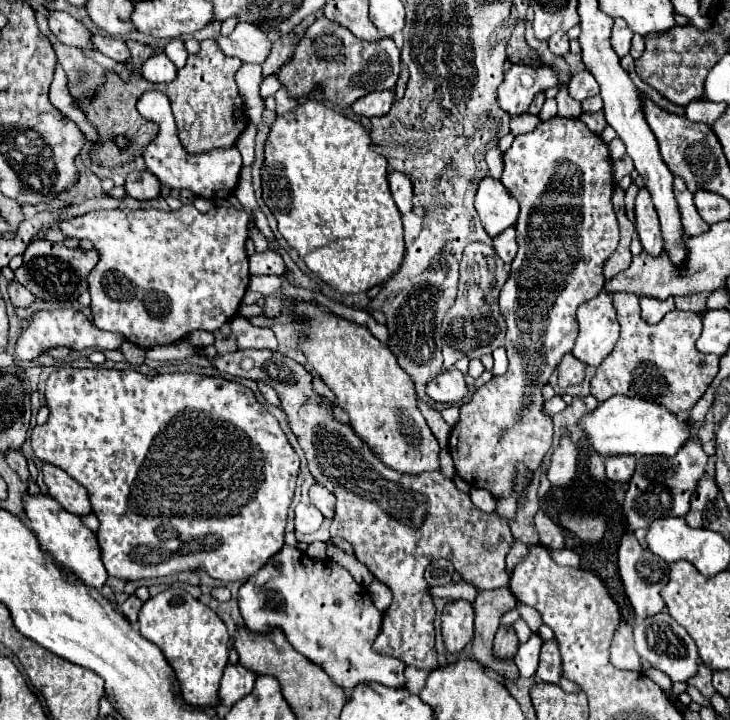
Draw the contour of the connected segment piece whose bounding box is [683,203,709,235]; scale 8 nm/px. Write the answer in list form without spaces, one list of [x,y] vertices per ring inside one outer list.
[[[687,203],[687,215],[683,217],[683,225],[685,225],[685,233],[687,233],[687,235],[699,235],[699,233],[707,231],[707,227],[709,227],[709,225],[699,217],[697,209],[695,209],[691,203]]]

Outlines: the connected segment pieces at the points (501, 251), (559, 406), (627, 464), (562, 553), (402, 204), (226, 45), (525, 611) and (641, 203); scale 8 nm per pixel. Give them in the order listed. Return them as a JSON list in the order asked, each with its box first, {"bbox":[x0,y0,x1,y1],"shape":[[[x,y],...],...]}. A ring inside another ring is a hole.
[{"bbox":[493,227,517,263],"shape":[[[507,227],[503,233],[493,237],[493,247],[497,255],[505,261],[511,263],[515,253],[517,253],[517,243],[515,243],[515,227]]]},{"bbox":[544,395,567,416],"shape":[[[555,395],[553,399],[550,399],[549,401],[545,401],[544,403],[544,411],[549,416],[555,415],[555,413],[559,413],[563,411],[567,407],[567,404],[563,401],[563,399]]]},{"bbox":[605,457,635,485],"shape":[[[635,457],[605,459],[605,471],[607,471],[609,481],[629,485],[629,481],[631,481],[631,477],[635,473]]]},{"bbox":[545,547,579,567],"shape":[[[545,547],[547,551],[549,551],[549,555],[551,555],[551,559],[555,561],[555,563],[559,563],[559,565],[573,565],[573,567],[579,567],[579,555],[577,553],[573,553],[573,551],[569,551],[569,549],[551,549],[551,547]]]},{"bbox":[389,171,413,213],"shape":[[[391,171],[389,173],[389,185],[391,185],[391,193],[393,193],[393,199],[399,207],[399,211],[409,213],[413,209],[413,205],[411,205],[411,197],[413,197],[411,179],[407,179],[405,173]]]},{"bbox":[215,21,271,63],"shape":[[[239,21],[233,33],[219,35],[215,41],[227,57],[237,57],[245,63],[263,63],[271,49],[269,35],[263,35],[263,31],[247,21]]]},{"bbox":[515,603,543,633],"shape":[[[517,603],[517,607],[515,607],[515,609],[521,613],[521,619],[529,625],[529,629],[531,629],[533,633],[537,633],[537,631],[539,631],[539,627],[543,625],[539,611],[537,611],[537,609],[533,609],[533,607],[529,607],[529,605],[523,605],[523,603]]]},{"bbox":[635,189,663,255],"shape":[[[639,189],[639,195],[635,199],[635,229],[639,233],[641,245],[649,255],[659,255],[663,249],[661,233],[659,233],[659,219],[657,211],[653,207],[651,195],[647,189]]]}]

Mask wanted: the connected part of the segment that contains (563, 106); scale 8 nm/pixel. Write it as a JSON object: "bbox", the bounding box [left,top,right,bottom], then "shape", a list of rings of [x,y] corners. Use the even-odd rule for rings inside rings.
{"bbox":[555,83,581,119],"shape":[[[565,83],[559,87],[559,93],[557,93],[555,99],[557,99],[557,105],[559,105],[559,115],[561,117],[575,117],[577,119],[577,115],[581,113],[581,103],[571,99]]]}

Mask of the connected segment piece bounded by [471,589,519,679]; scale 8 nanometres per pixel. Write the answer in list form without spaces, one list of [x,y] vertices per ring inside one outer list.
[[[509,589],[503,591],[479,591],[473,609],[475,609],[475,637],[473,637],[473,653],[475,657],[493,669],[495,673],[507,677],[507,679],[517,679],[517,667],[511,663],[495,663],[491,659],[491,639],[499,627],[499,619],[505,611],[513,609],[517,599],[511,595]]]

